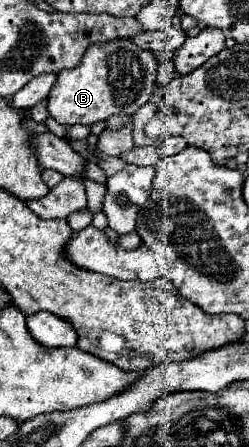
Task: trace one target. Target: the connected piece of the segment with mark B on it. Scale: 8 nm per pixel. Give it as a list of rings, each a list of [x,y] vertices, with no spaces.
[[[127,39],[95,43],[75,69],[61,71],[49,93],[49,115],[63,127],[105,121],[113,115],[133,115],[145,105],[153,93],[157,75],[157,59],[151,51],[139,49]]]

